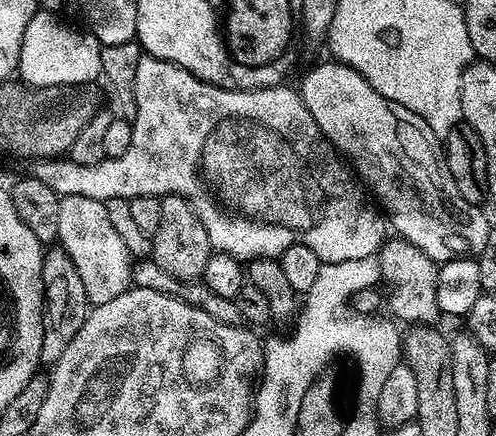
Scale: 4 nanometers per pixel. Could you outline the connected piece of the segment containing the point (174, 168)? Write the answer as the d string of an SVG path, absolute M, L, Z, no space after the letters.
M144 56L137 64L137 80L133 80L133 92L137 100L137 116L131 123L133 144L129 144L129 152L116 158L102 158L97 164L77 164L70 160L39 160L34 163L36 165L33 170L34 178L41 180L41 184L49 184L49 188L53 188L53 192L57 192L60 196L64 194L89 196L98 202L107 202L111 198L132 199L137 196L177 194L186 202L191 203L201 224L205 224L205 232L209 236L212 247L216 251L231 254L240 260L274 258L283 254L285 248L289 248L293 244L305 244L309 248L313 248L313 252L317 252L317 256L323 263L361 260L378 255L388 237L389 223L370 201L367 203L363 199L364 191L361 189L360 183L353 177L352 171L345 165L344 159L340 157L329 139L323 135L321 128L317 128L317 120L313 120L313 116L309 116L309 108L305 108L303 97L299 95L298 89L291 87L290 90L287 84L280 84L266 86L260 90L226 90L208 82L202 82L200 78L193 76L177 64L160 58Z

